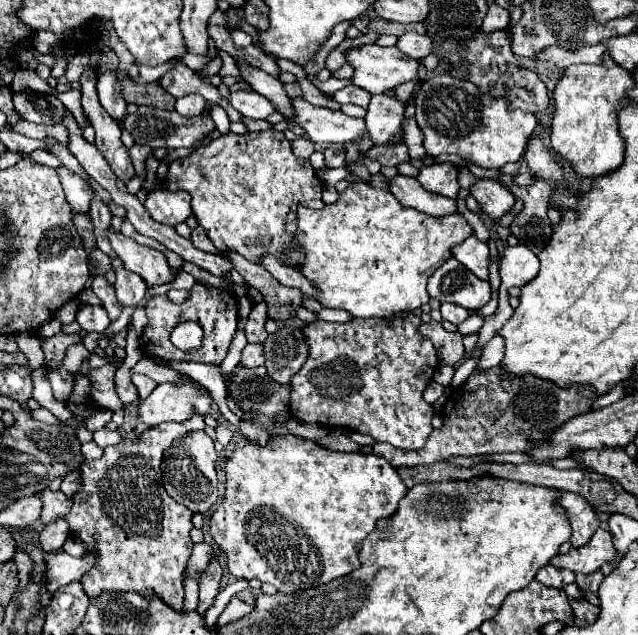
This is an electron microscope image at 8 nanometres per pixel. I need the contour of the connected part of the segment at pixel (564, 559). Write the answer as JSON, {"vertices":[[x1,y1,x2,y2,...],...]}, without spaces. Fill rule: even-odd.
{"vertices":[[597,529,587,545,579,549,573,547,569,553,553,557,549,565,587,575,597,571,603,563,609,563,615,557,615,553,617,551,613,547,613,535,609,535,607,529]]}

